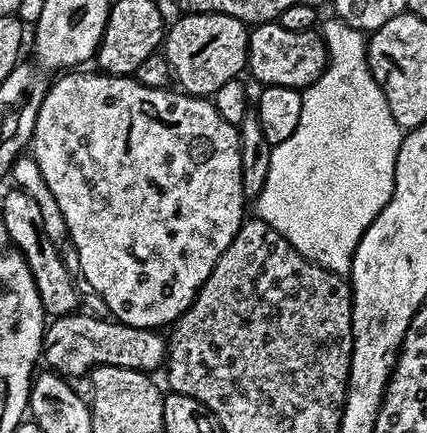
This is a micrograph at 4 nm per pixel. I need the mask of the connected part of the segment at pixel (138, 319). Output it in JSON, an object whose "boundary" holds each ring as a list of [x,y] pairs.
{"boundary":[[[66,72],[55,77],[49,83],[44,100],[40,104],[40,112],[36,116],[36,128],[32,139],[32,157],[39,165],[44,183],[55,196],[60,211],[67,224],[69,245],[79,256],[78,274],[92,284],[92,288],[108,304],[110,314],[125,326],[135,326],[145,330],[158,330],[162,326],[169,327],[178,321],[178,317],[192,304],[198,295],[199,288],[208,280],[212,268],[216,268],[216,260],[224,256],[224,248],[232,244],[236,232],[242,226],[244,213],[242,205],[242,185],[240,184],[240,140],[238,127],[233,122],[224,120],[220,112],[216,112],[213,101],[206,96],[195,96],[185,92],[173,94],[173,89],[148,88],[140,84],[133,76],[93,72],[94,74],[78,74],[82,72]]]}

